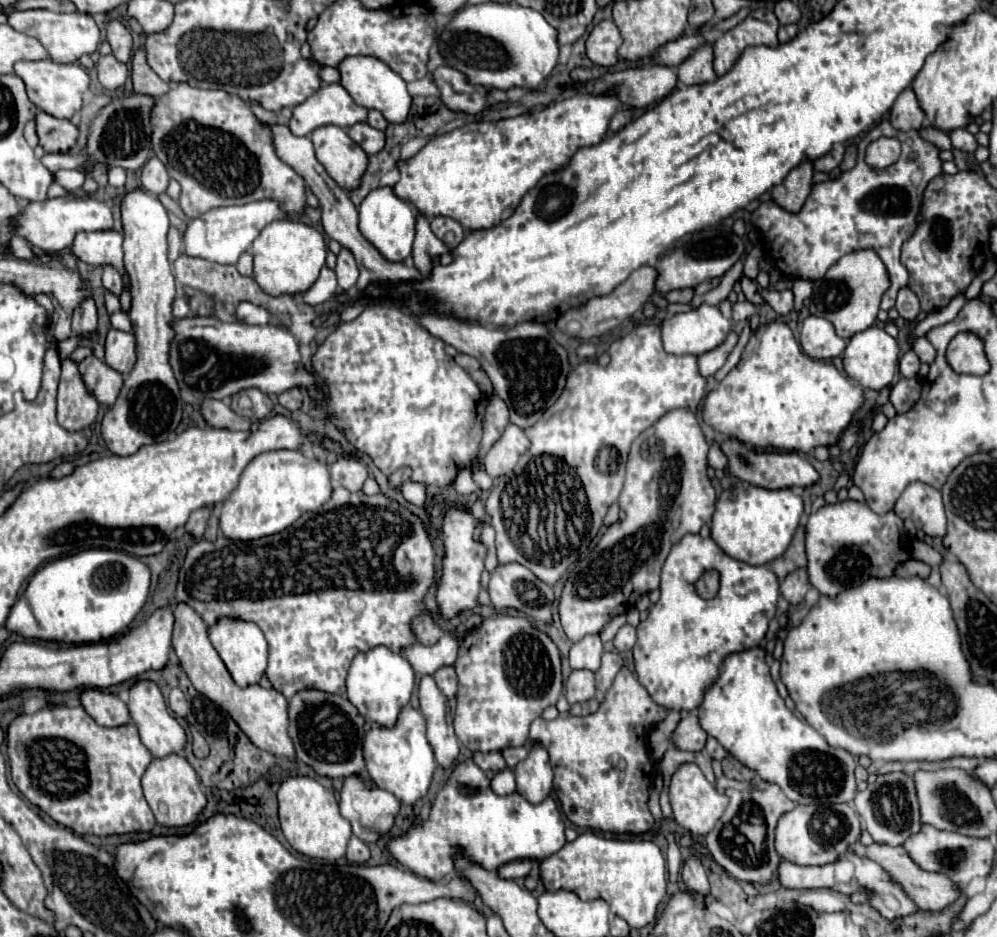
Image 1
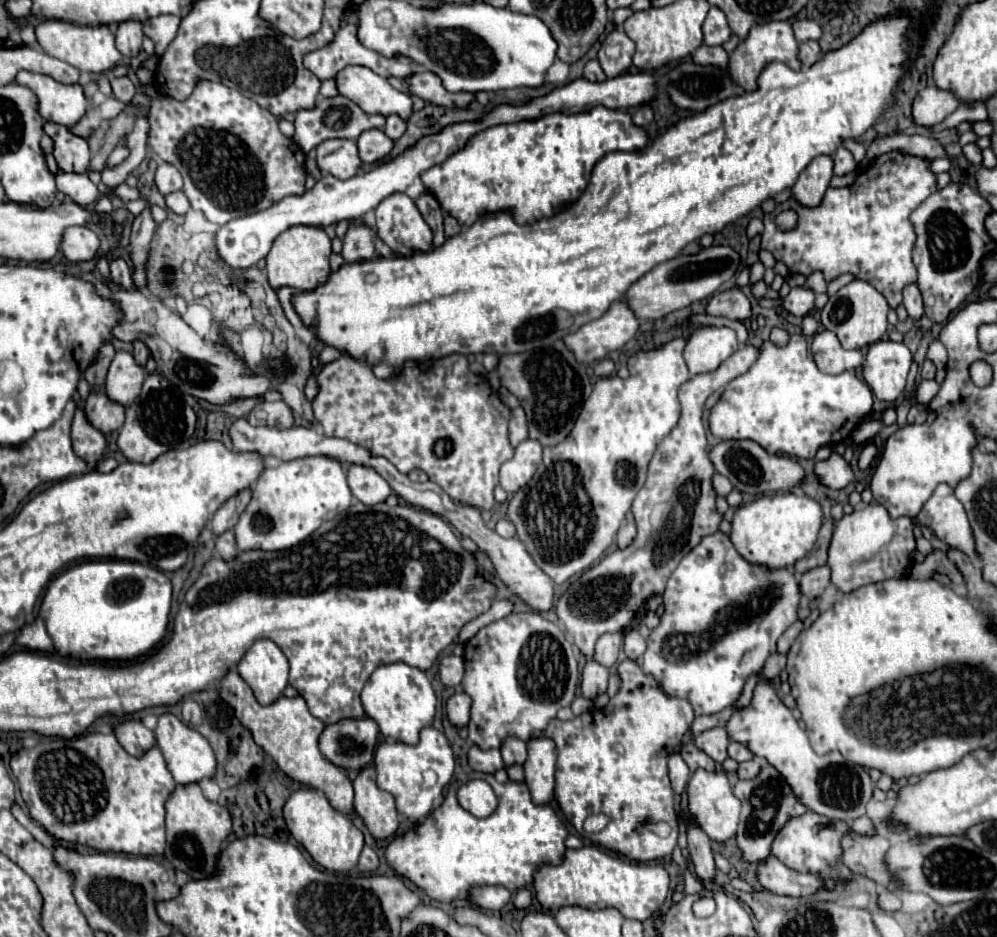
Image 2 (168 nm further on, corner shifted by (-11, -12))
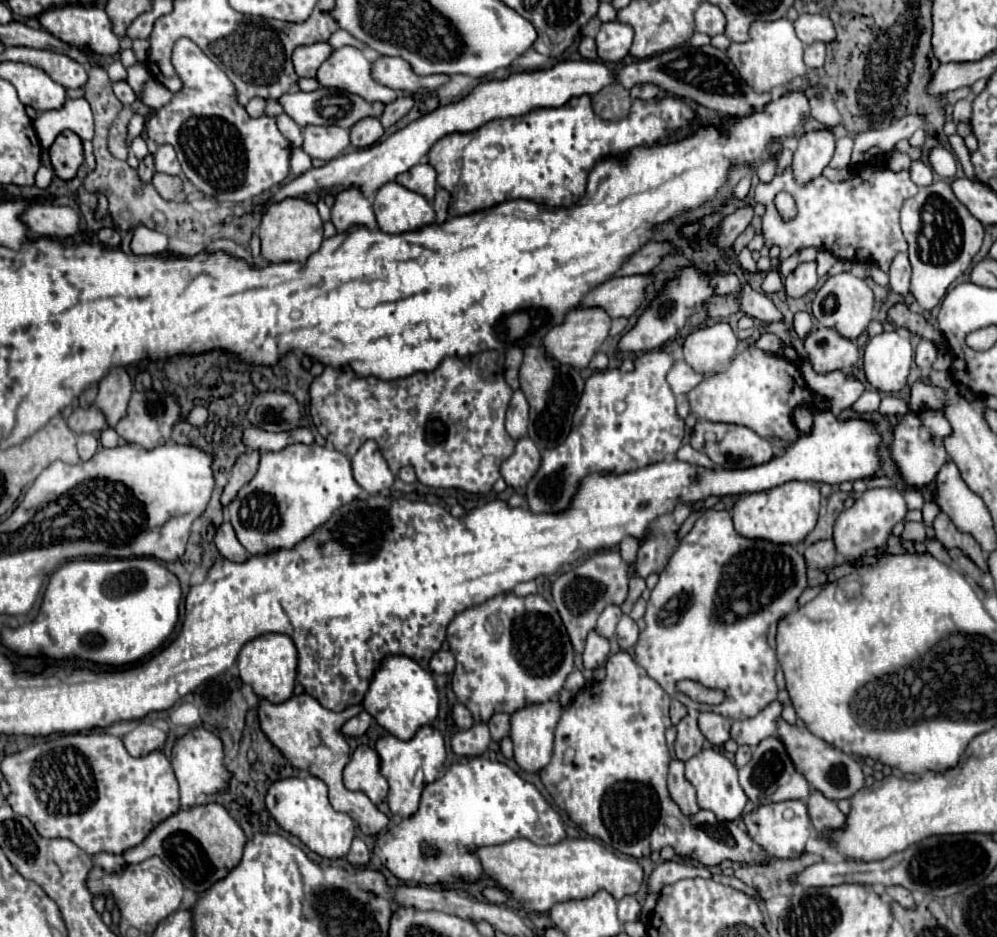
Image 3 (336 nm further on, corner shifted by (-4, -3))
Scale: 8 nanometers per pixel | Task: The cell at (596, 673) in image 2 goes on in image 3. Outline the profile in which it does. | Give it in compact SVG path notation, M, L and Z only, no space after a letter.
M591 631L587 635L587 643L583 651L583 665L587 669L597 669L607 661L607 655L609 655L609 639Z

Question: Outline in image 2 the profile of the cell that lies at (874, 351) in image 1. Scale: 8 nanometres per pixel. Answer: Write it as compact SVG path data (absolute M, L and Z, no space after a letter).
M880 340L868 348L862 376L872 394L884 402L896 402L906 386L912 354L904 344Z

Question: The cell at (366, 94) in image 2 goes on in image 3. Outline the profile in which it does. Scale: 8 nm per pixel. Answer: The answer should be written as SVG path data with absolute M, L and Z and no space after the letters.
M357 47L333 49L333 55L317 71L317 81L321 87L333 87L361 95L365 101L391 103L397 99L397 91L379 85L371 77L371 63L361 55Z

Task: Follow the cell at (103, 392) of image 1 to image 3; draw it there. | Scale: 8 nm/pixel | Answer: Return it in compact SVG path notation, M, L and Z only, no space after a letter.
M89 407L89 409L77 409L73 411L73 415L67 419L69 429L75 435L81 433L93 433L93 431L101 431L105 427L105 417L97 407Z

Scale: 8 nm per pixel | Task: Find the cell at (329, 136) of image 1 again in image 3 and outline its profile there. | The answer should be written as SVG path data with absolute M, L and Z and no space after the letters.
M315 127L303 129L303 151L311 159L333 159L349 147L349 129L343 127Z

